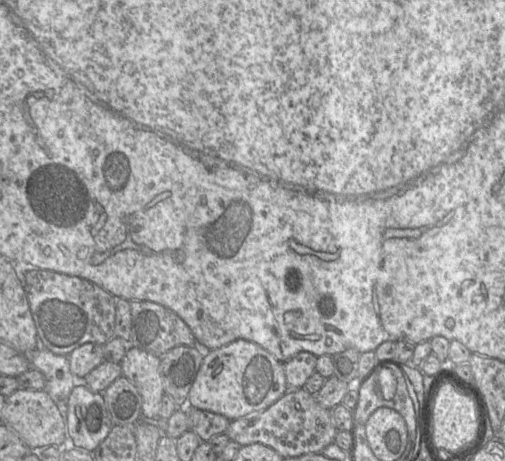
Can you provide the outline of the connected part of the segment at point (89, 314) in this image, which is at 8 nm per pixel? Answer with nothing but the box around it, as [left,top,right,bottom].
[24,266,116,355]

